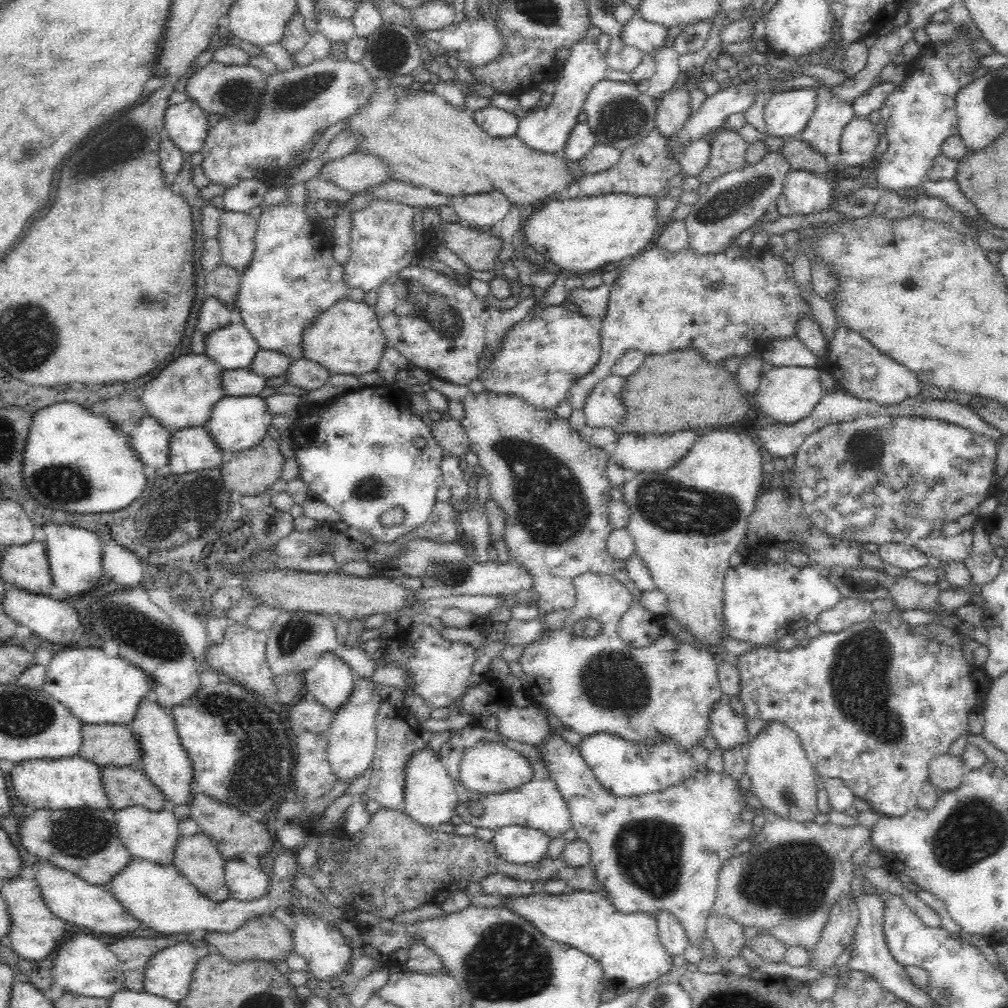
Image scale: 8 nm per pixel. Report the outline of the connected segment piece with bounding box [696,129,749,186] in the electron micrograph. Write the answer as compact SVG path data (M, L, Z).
M723 129L711 144L708 164L696 178L699 184L712 184L719 176L740 170L745 165L746 143L736 131Z

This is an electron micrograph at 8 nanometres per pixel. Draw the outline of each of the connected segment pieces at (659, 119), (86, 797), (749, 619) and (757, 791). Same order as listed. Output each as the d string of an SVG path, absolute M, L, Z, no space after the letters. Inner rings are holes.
M686 85L684 88L675 88L656 100L654 125L662 133L662 136L671 137L676 134L691 115L690 89L690 85Z
M82 756L36 759L17 764L10 772L12 788L27 810L108 809L109 798L101 779L101 767Z
M763 557L757 566L741 563L736 568L729 568L722 580L724 598L722 598L722 629L726 630L729 638L747 642L754 646L772 645L786 631L805 628L812 622L817 622L818 615L826 609L832 608L840 602L840 592L836 581L824 573L820 567L810 563L808 566L793 566L788 561L784 564L774 564Z
M766 721L766 726L746 745L745 774L751 779L752 794L758 806L796 823L814 821L817 806L816 773L801 745L798 733L788 725Z

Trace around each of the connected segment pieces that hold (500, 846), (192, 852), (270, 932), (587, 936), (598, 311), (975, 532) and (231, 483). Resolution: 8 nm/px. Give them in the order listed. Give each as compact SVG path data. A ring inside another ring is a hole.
M511 825L500 828L492 838L496 853L514 864L530 864L547 856L549 836L540 830Z
M203 833L179 836L174 844L174 867L213 902L231 898L224 876L225 862L214 842Z
M273 916L250 918L234 932L210 932L203 935L202 944L214 946L230 962L253 960L284 960L292 952L292 934L290 929Z
M573 891L572 894L560 895L541 892L526 897L503 897L506 901L504 907L518 913L522 918L528 919L538 931L542 931L544 937L559 943L566 943L568 946L577 948L596 959L602 967L602 988L616 995L629 992L638 986L644 986L644 984L648 984L648 982L652 982L652 980L656 980L662 974L672 970L673 956L670 956L661 945L657 920L646 911L634 911L628 914L618 911L602 891Z
M602 284L598 288L588 290L586 288L573 289L566 295L566 300L578 305L579 311L584 313L586 318L597 323L606 315L610 295L610 285Z
M979 517L974 522L971 530L972 548L970 555L964 560L964 564L968 567L968 571L970 571L970 584L974 586L982 586L984 583L990 582L1000 573L1001 560L994 553L992 543L988 541L989 535L986 534L986 530L984 529L984 518Z
M265 437L252 448L233 453L230 462L222 463L219 470L226 490L238 492L244 496L254 496L260 492L263 493L276 482L284 462L278 443L270 437Z

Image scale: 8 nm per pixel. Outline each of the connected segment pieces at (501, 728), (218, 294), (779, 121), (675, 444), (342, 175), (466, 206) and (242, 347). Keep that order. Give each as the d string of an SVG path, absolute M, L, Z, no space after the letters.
M513 704L502 705L496 712L496 732L505 739L531 745L540 744L548 738L550 726L533 704L520 708Z
M220 259L220 264L207 273L205 294L225 303L232 311L236 309L236 298L241 280L238 271L224 264Z
M812 84L801 90L786 90L768 97L763 109L767 132L771 136L794 136L808 125L817 104Z
M681 430L672 434L622 433L616 440L616 448L610 458L629 472L644 472L644 470L664 472L679 462L698 439L695 430L688 432Z
M356 152L326 162L316 176L323 181L332 182L348 192L364 192L376 184L384 184L389 181L390 173L386 168L388 165L376 155Z
M492 190L475 195L454 196L446 205L453 208L463 223L470 224L473 228L486 228L499 226L506 218L511 203L505 194Z
M239 320L208 332L204 343L203 354L222 366L222 370L236 370L250 366L259 350L254 338Z

